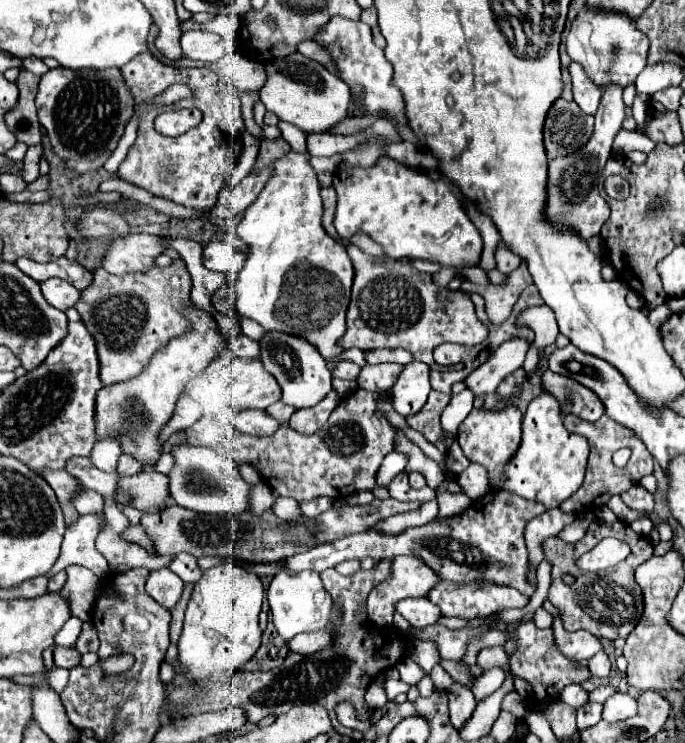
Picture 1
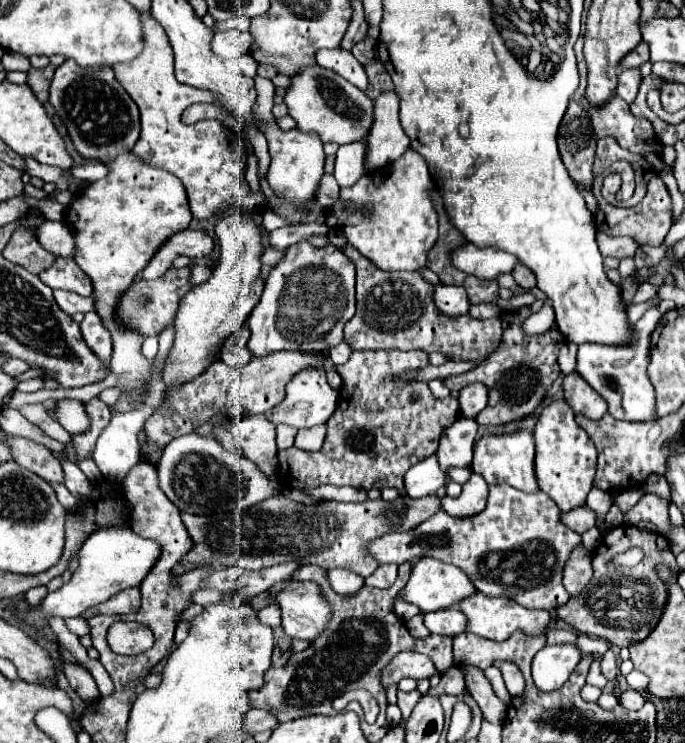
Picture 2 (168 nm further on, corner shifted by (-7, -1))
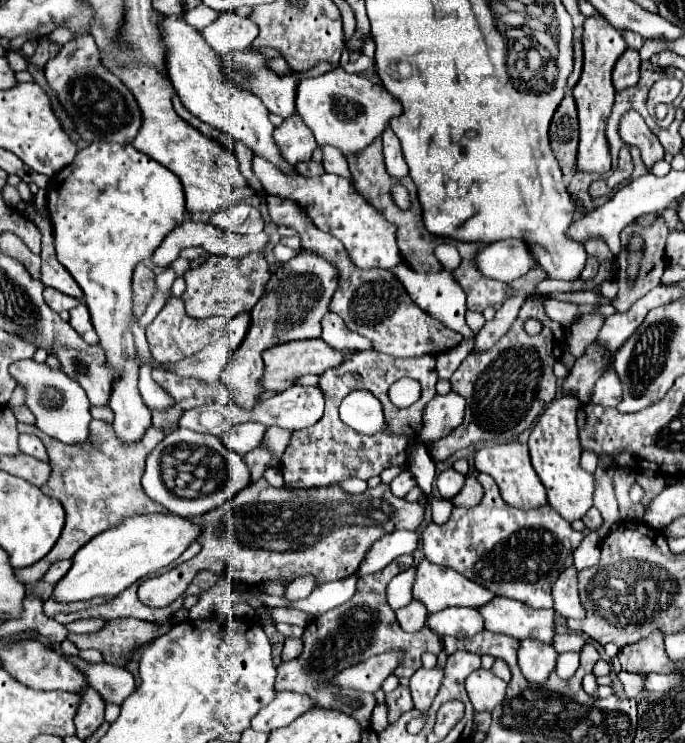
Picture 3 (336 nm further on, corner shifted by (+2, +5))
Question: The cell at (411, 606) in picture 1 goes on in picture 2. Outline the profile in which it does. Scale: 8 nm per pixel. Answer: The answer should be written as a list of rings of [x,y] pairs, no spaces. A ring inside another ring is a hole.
[[[455,607],[451,611],[439,611],[439,613],[431,613],[431,615],[425,613],[425,627],[431,633],[455,637],[455,635],[461,635],[467,631],[467,617],[463,611],[459,611]]]

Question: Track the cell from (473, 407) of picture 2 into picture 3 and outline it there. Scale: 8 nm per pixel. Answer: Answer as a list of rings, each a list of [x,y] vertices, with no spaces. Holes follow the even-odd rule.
[[[458,393],[436,395],[424,409],[424,431],[422,441],[428,443],[430,439],[442,439],[452,433],[464,419],[466,401],[458,397]]]

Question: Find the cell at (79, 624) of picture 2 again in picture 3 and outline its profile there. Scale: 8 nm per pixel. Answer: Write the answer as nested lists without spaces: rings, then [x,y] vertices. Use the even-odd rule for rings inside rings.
[[[92,619],[92,621],[74,621],[74,623],[66,625],[68,633],[90,633],[90,631],[96,631],[98,627],[100,627],[98,619]]]

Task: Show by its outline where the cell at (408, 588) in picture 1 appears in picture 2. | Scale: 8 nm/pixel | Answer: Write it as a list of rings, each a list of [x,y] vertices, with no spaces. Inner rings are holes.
[[[423,557],[411,571],[409,583],[405,585],[405,589],[399,593],[401,599],[417,605],[423,613],[431,613],[431,611],[441,611],[441,609],[451,609],[455,605],[459,605],[463,599],[475,595],[477,589],[473,587],[471,579],[455,565],[447,565],[443,561],[431,559],[431,557]]]

